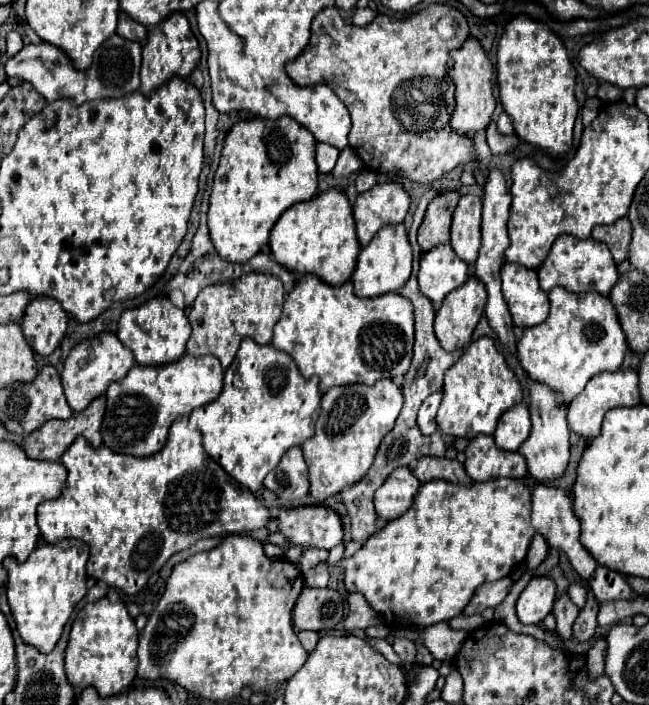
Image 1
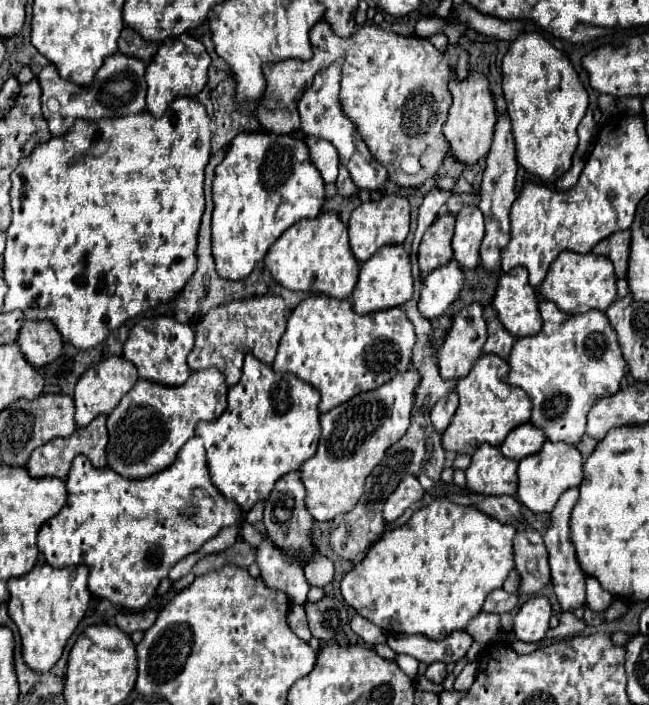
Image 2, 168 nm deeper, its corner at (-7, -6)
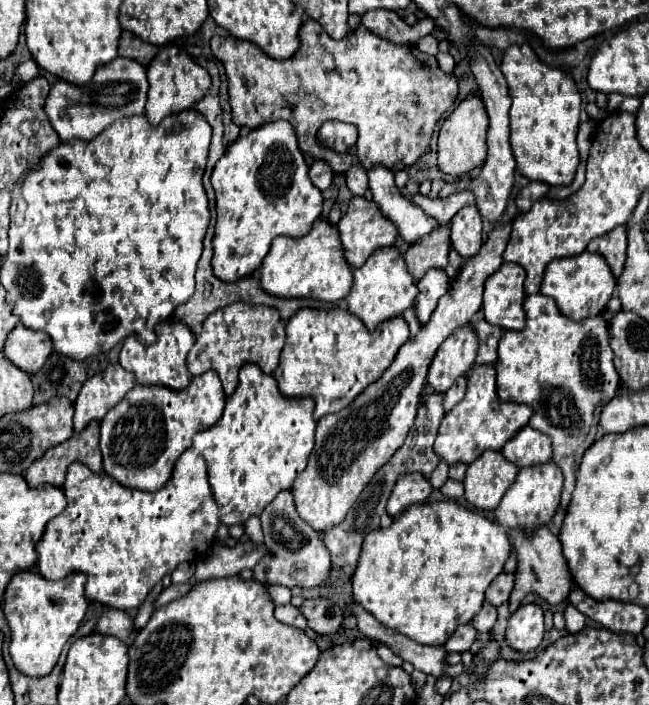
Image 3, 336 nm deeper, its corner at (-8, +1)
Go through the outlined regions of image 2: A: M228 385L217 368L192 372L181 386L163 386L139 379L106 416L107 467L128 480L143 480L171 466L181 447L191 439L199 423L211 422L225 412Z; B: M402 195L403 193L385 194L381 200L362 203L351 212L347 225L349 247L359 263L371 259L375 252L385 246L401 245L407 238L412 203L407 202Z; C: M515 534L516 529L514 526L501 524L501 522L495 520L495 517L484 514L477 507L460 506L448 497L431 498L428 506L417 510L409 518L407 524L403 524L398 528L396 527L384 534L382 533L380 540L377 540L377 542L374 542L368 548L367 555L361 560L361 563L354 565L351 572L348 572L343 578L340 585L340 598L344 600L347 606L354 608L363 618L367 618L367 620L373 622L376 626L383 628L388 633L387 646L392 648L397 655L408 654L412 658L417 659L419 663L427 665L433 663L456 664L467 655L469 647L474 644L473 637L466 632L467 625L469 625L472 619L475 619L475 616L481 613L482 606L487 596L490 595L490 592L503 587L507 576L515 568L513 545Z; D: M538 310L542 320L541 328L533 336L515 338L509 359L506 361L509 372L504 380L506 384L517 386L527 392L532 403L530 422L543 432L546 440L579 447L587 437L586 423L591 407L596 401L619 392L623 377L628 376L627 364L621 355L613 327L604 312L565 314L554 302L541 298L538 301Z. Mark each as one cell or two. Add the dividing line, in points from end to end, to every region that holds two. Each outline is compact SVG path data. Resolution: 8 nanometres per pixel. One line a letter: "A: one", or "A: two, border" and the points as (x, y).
A: one
B: one
C: two, border (465, 631), (455, 630), (438, 640), (429, 639), (418, 633), (398, 632), (388, 634)
D: one

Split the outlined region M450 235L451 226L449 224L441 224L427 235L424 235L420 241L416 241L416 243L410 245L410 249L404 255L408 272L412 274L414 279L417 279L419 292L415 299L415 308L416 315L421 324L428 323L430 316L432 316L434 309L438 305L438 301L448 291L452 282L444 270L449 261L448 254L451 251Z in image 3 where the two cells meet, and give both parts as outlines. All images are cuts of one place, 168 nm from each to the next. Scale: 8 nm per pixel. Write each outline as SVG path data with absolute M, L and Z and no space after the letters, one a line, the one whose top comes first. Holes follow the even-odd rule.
M441 224L433 231L424 235L420 241L410 245L404 260L408 272L414 279L420 280L429 269L444 268L448 263L451 251L451 226Z
M444 268L429 269L420 280L417 280L419 292L415 299L415 308L421 324L428 323L438 301L448 291L451 282Z

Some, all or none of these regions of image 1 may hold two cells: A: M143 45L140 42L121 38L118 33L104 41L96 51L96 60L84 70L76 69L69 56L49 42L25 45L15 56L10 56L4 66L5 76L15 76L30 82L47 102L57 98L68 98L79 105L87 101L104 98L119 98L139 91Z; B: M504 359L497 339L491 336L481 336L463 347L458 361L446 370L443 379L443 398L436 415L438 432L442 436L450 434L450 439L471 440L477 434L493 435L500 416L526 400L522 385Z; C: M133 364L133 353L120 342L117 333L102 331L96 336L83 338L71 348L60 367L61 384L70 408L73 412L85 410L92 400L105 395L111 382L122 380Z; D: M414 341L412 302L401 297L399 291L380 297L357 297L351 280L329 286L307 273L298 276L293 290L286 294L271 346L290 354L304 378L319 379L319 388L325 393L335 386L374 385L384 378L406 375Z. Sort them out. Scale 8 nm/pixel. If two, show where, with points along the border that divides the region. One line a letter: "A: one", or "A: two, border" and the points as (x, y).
A: one
B: one
C: one
D: one

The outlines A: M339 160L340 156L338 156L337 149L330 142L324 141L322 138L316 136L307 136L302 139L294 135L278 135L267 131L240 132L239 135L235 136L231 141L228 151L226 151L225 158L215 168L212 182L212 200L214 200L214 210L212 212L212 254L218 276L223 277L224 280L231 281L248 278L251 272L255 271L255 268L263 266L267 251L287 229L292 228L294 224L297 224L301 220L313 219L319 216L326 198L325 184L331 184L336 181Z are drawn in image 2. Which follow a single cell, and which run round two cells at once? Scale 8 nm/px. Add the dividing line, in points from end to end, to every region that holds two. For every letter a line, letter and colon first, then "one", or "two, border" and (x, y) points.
A: two, border (304, 139), (307, 144), (310, 161), (326, 183)

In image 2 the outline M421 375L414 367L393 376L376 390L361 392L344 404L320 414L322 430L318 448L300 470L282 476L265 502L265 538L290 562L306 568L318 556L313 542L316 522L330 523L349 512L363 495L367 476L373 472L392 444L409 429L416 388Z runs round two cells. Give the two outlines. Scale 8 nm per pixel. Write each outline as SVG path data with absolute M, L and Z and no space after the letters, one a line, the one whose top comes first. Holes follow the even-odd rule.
M414 367L393 376L376 390L361 392L344 404L320 414L322 430L318 448L299 471L305 487L305 504L316 522L330 523L349 512L363 495L367 476L373 472L392 444L409 429L416 388L421 375Z
M299 471L282 476L266 501L262 520L265 526L265 538L279 548L290 562L306 568L309 563L313 563L318 552L317 544L313 542L314 520L306 508L305 487L301 483Z

